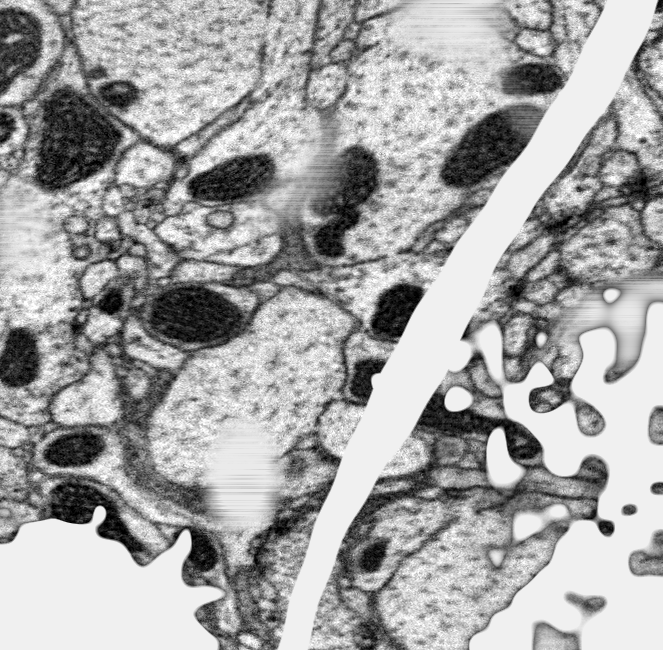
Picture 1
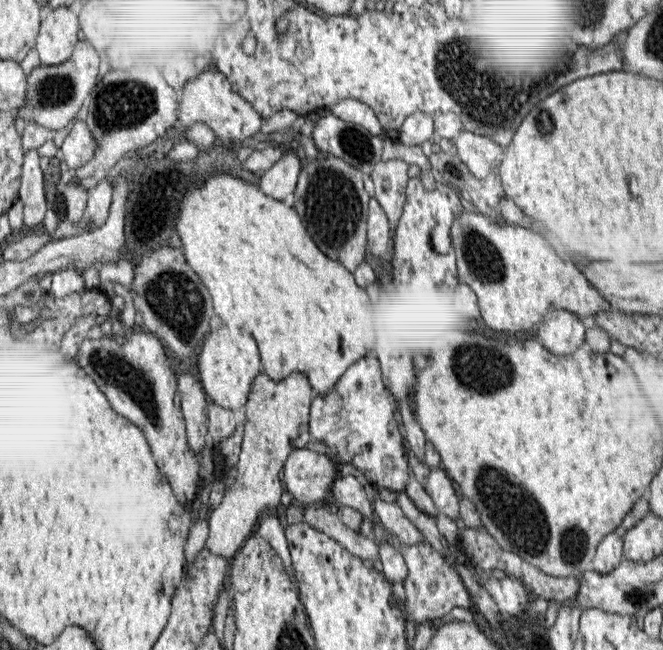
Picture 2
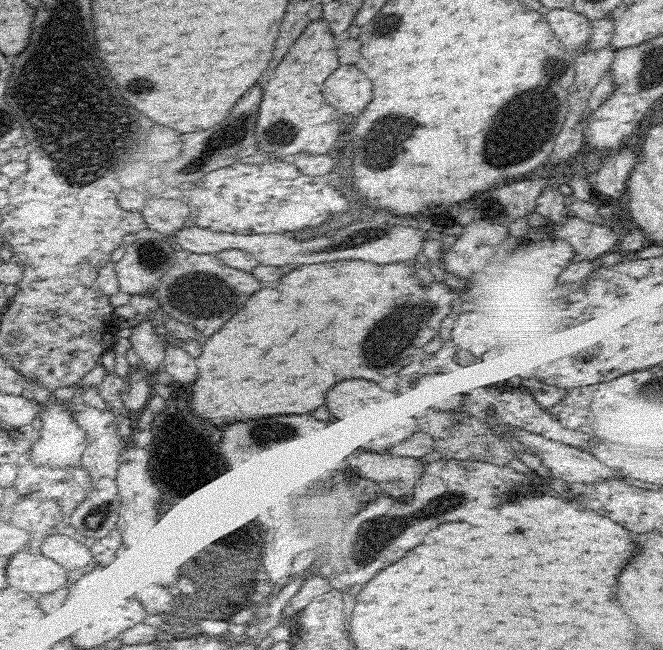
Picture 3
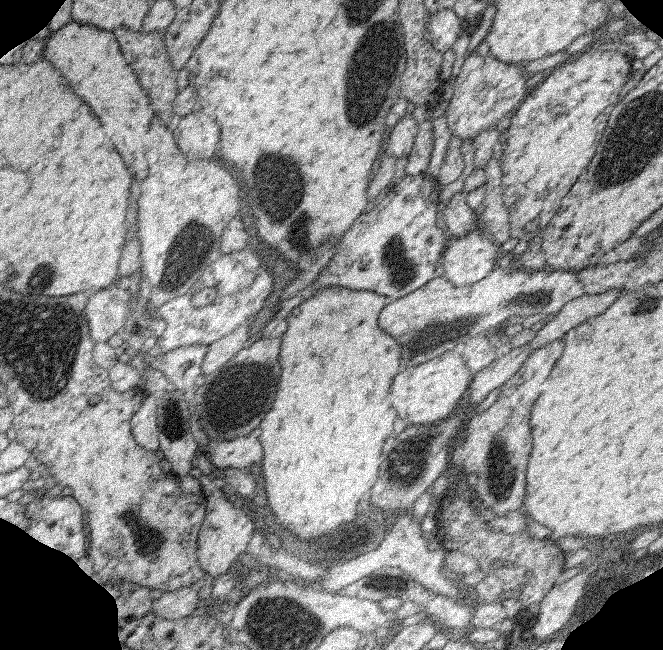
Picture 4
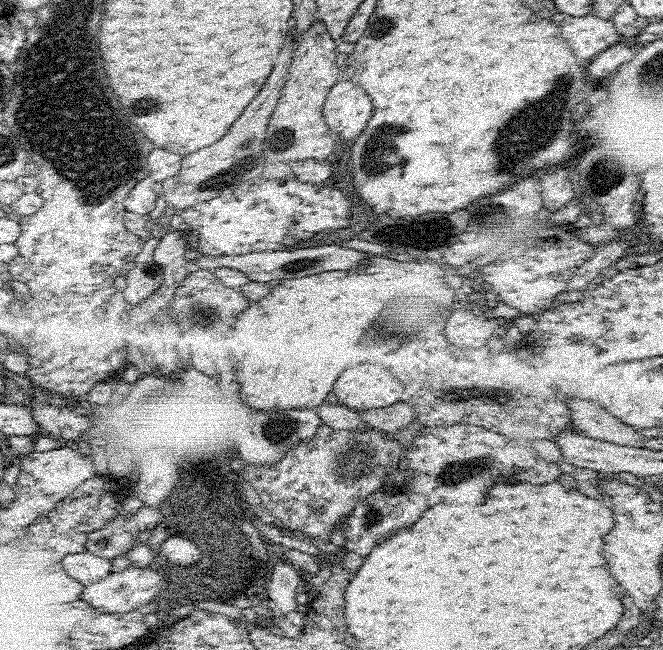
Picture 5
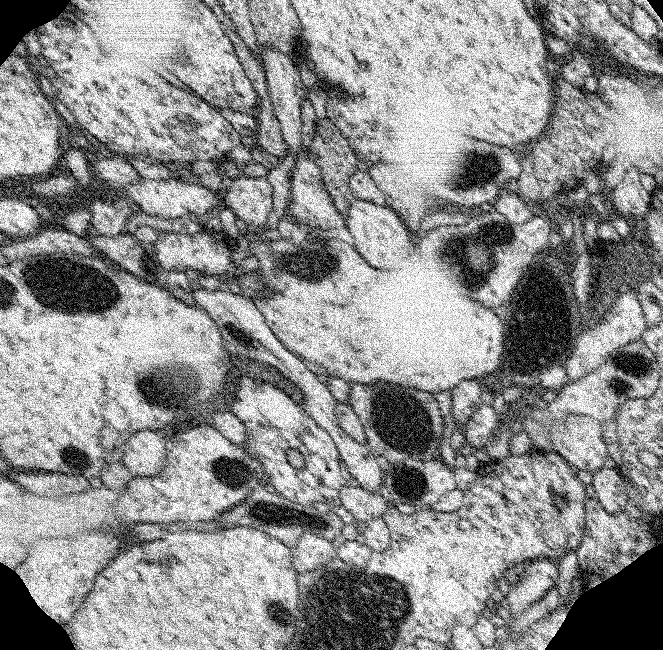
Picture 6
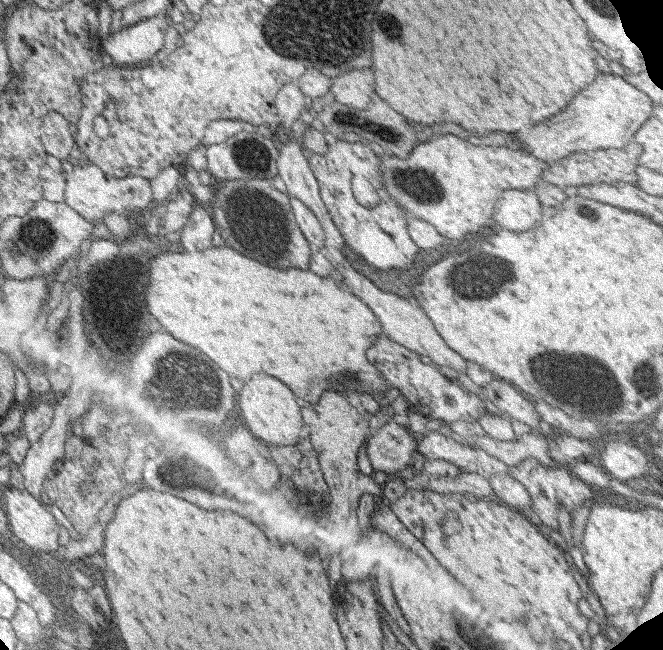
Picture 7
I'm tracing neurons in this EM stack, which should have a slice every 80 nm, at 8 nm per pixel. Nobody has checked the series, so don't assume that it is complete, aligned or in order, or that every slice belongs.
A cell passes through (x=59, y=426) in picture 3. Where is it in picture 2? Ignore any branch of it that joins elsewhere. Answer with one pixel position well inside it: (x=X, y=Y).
(x=208, y=99)

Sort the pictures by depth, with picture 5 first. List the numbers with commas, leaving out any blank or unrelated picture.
5, 3, 6, 7, 2, 4, 1

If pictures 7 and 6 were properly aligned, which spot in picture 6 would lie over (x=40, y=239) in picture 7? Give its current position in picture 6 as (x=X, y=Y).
(x=619, y=380)

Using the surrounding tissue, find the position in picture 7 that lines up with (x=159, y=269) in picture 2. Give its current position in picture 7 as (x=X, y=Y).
(x=154, y=364)

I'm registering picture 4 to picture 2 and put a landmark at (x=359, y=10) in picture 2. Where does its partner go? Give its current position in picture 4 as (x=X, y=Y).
(x=62, y=490)

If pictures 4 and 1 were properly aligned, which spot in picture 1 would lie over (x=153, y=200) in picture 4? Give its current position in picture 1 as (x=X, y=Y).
(x=259, y=111)

